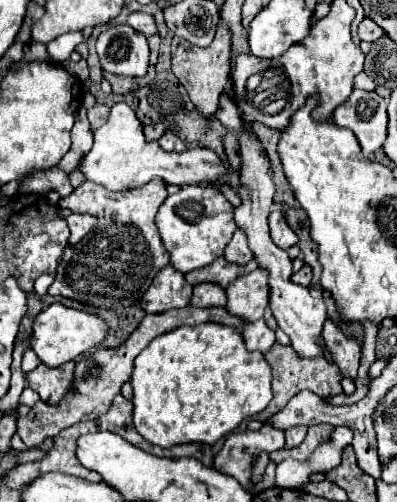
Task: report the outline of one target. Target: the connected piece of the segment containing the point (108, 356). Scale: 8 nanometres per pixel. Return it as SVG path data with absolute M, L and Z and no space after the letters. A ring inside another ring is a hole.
M184 307L184 309L172 309L172 311L164 311L160 315L146 315L142 319L142 323L138 325L138 329L128 337L126 343L122 343L116 349L96 349L92 353L84 353L82 359L76 361L76 379L74 379L74 387L78 391L78 395L68 395L66 399L60 401L60 405L50 407L42 401L38 401L28 417L18 417L18 435L22 437L22 441L26 443L28 449L32 447L40 447L48 437L56 437L58 431L78 423L78 421L86 421L86 419L96 419L98 413L104 415L104 411L108 411L108 407L112 405L112 399L120 393L122 385L126 381L130 381L132 369L134 369L134 359L142 353L142 349L146 349L150 345L152 339L156 339L162 333L168 333L176 327L182 325L200 325L206 321L216 321L222 325L232 325L232 327L246 327L246 321L234 315L228 315L228 309L224 307ZM100 403L100 409L98 405Z

